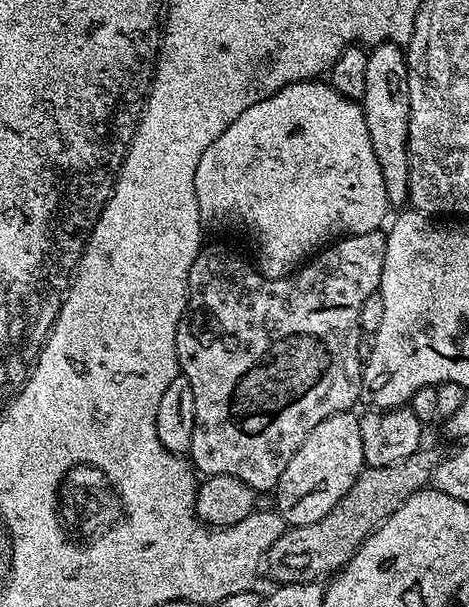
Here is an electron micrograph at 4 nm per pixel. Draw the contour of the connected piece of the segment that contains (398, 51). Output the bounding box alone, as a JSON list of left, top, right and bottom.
[359,42,411,206]

